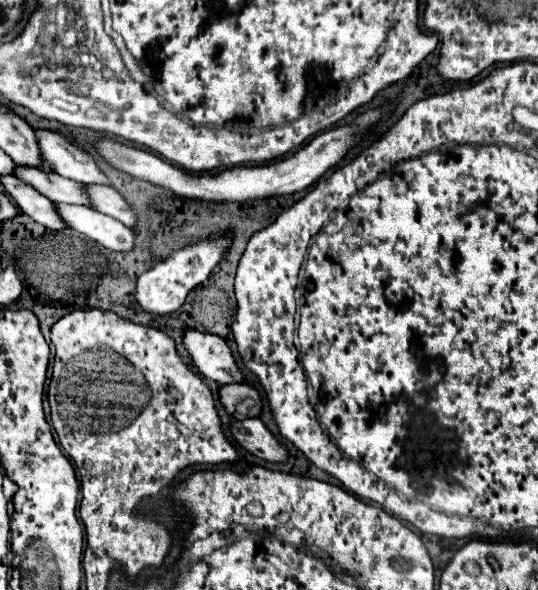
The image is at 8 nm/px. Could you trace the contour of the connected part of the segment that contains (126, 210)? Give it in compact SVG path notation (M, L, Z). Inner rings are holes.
M87 186L87 192L89 192L89 198L91 198L95 210L121 220L129 228L137 228L137 212L115 188L111 188L111 186Z

